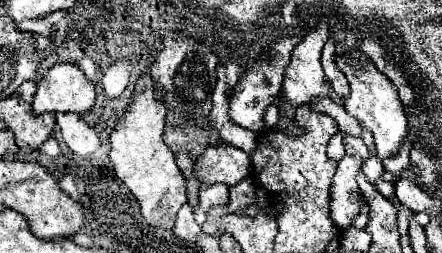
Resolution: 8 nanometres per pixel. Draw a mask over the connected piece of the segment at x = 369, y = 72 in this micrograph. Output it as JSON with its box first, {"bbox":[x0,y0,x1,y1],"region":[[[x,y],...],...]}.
{"bbox":[336,52,408,162],"region":[[[360,52],[358,54],[348,54],[348,56],[336,56],[336,66],[344,72],[350,84],[350,94],[344,98],[344,108],[350,116],[354,116],[366,130],[374,134],[376,140],[376,150],[378,158],[384,162],[386,158],[394,158],[402,144],[408,140],[408,122],[404,118],[404,104],[398,98],[396,86],[374,66],[374,62],[360,62]]]}

